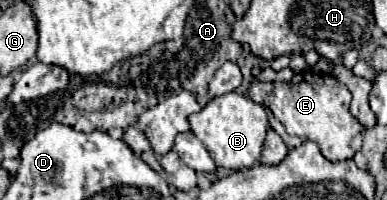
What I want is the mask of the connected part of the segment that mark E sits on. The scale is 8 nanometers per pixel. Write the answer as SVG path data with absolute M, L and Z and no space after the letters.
M299 72L291 82L253 82L249 86L249 98L271 110L275 124L281 124L283 128L279 136L289 148L297 148L305 140L313 140L319 144L321 154L331 162L349 160L361 150L365 126L349 112L351 92L329 74L319 76L315 72Z

